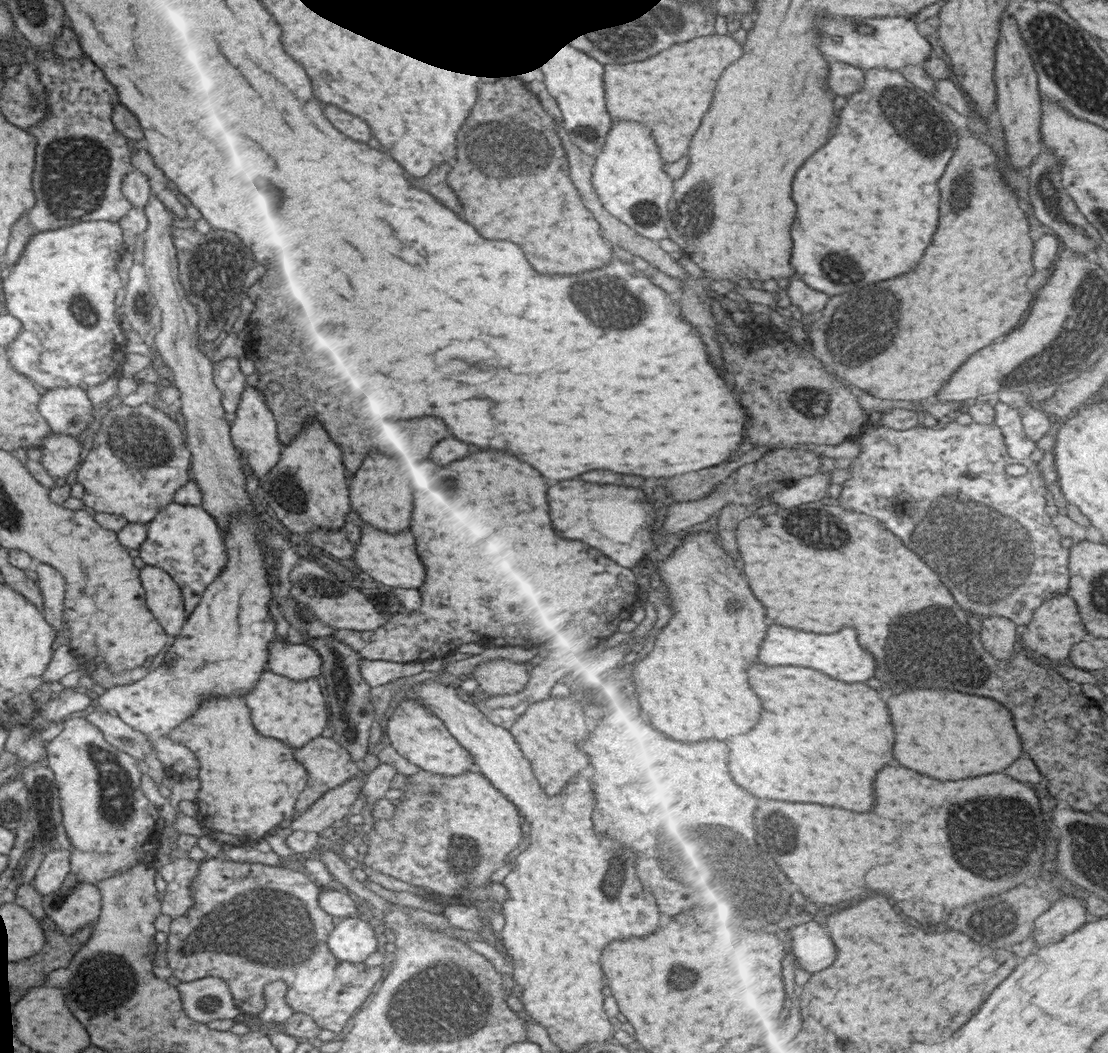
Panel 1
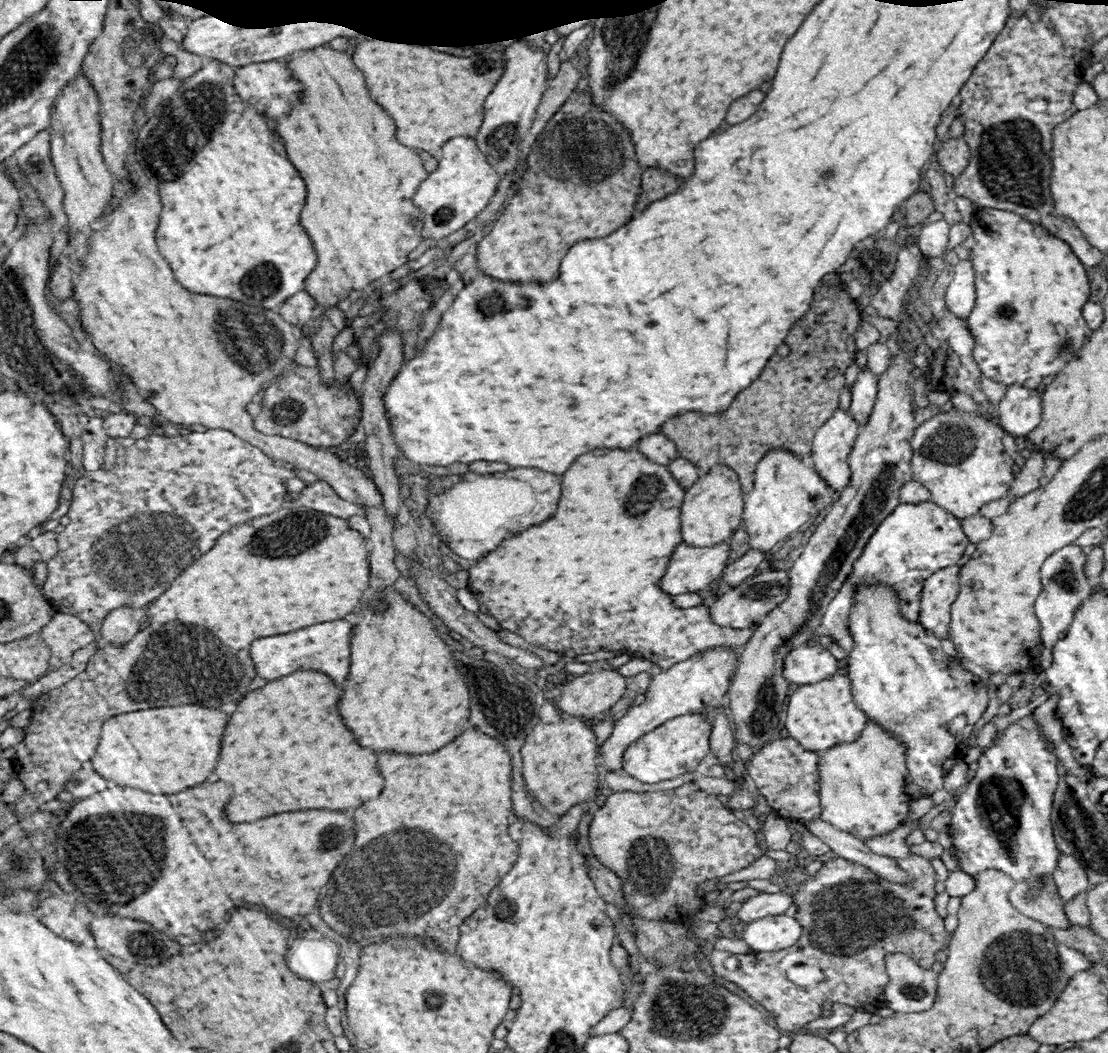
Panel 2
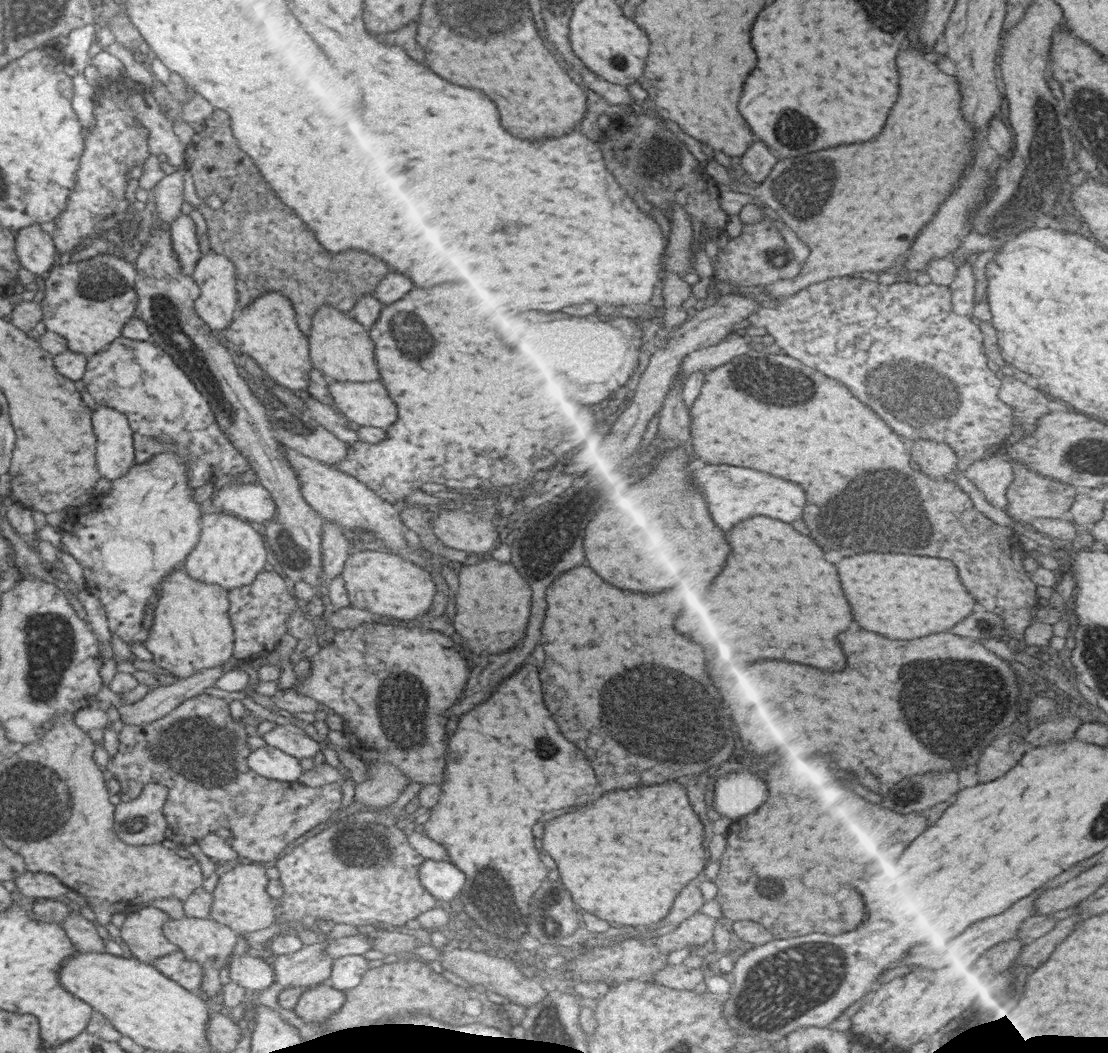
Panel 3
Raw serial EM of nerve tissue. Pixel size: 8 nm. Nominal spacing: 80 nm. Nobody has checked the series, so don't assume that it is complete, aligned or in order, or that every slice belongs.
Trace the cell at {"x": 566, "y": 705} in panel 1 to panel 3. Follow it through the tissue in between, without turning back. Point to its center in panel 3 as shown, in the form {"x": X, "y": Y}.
{"x": 494, "y": 603}

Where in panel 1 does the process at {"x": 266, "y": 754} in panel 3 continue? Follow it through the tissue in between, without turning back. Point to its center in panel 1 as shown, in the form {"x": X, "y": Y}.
{"x": 353, "y": 941}

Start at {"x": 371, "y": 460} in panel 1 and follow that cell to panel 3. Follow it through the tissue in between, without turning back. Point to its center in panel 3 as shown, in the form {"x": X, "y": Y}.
{"x": 343, "y": 348}

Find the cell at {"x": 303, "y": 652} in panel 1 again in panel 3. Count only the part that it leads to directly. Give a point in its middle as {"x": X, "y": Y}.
{"x": 250, "y": 501}

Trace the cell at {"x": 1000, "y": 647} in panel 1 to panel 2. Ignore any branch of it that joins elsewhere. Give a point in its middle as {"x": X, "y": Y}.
{"x": 124, "y": 624}

